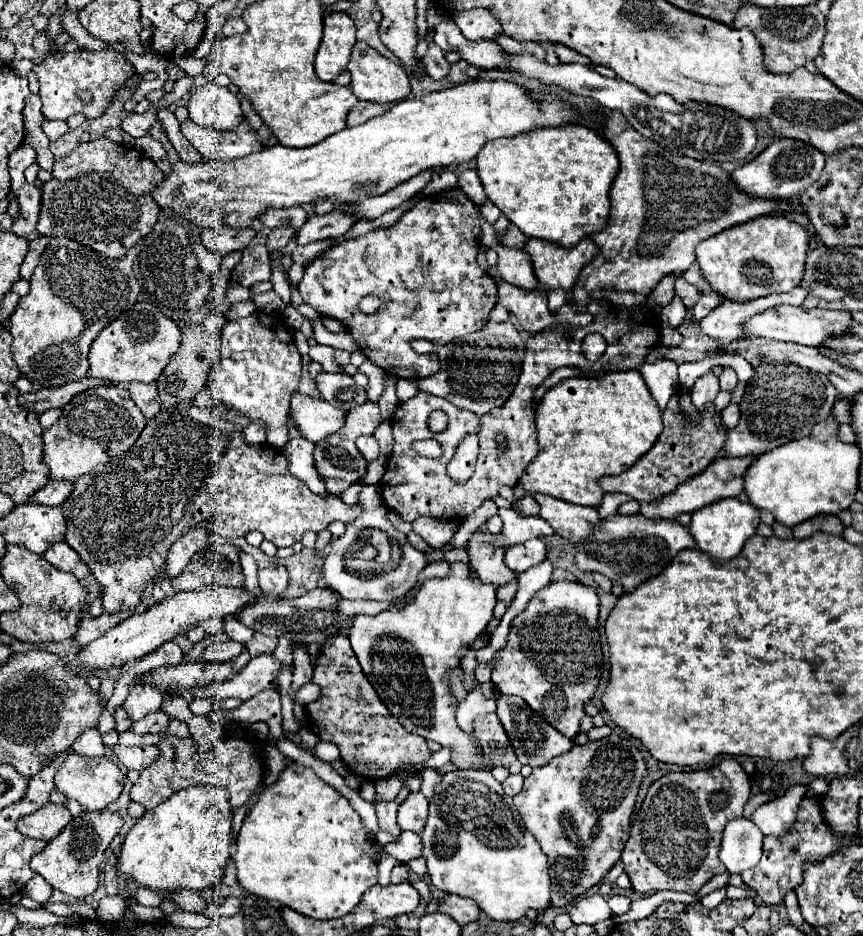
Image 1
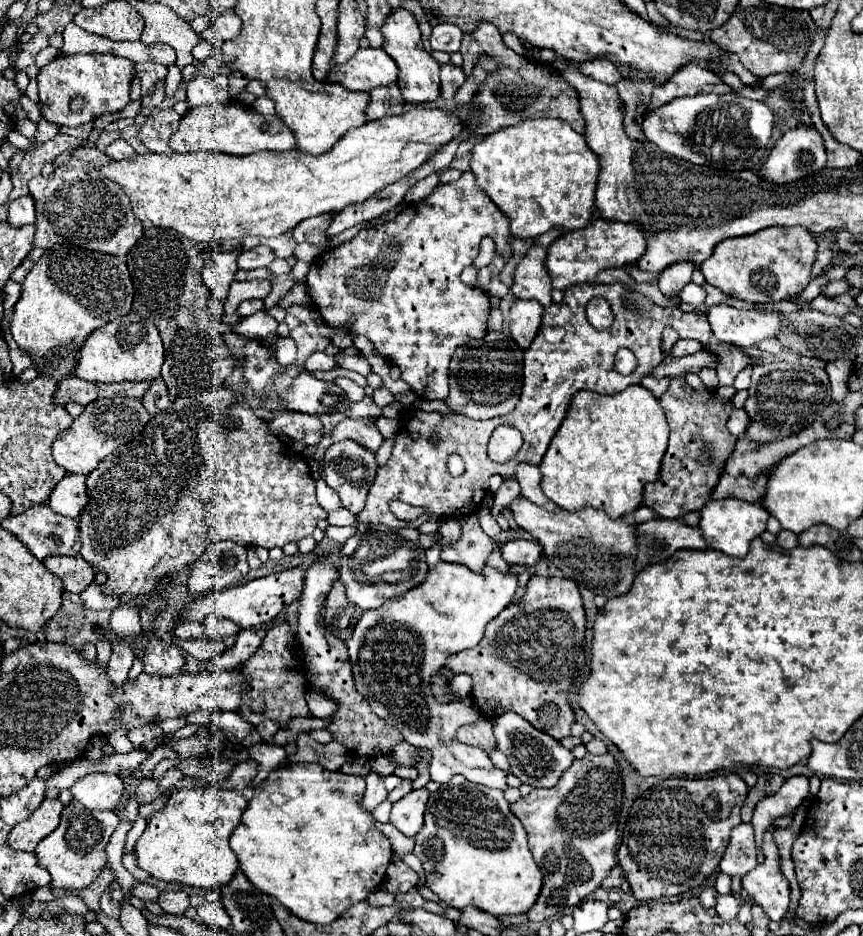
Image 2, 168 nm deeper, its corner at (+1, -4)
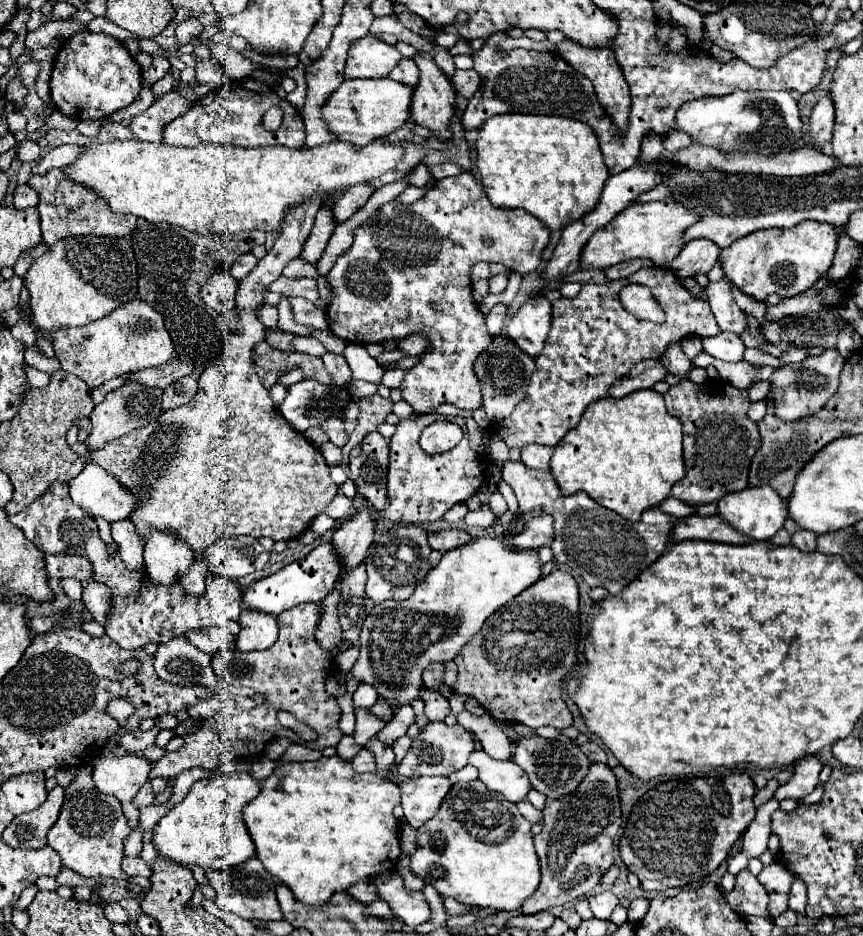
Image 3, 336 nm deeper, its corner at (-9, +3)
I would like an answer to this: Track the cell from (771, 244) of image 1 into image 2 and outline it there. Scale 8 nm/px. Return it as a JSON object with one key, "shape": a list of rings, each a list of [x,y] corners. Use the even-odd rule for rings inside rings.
{"shape":[[[765,228],[751,236],[727,238],[715,246],[715,252],[701,264],[707,284],[743,302],[781,302],[799,294],[811,282],[815,262],[815,236],[805,228]]]}

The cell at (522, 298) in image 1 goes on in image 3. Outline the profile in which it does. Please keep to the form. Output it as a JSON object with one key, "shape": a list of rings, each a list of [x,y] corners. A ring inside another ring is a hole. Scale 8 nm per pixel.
{"shape":[[[547,297],[529,299],[505,325],[503,335],[509,337],[529,357],[537,357],[545,345],[551,327],[551,303]]]}

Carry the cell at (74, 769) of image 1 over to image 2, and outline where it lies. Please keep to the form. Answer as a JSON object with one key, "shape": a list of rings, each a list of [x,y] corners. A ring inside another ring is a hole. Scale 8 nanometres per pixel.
{"shape":[[[95,772],[79,778],[71,788],[73,800],[89,810],[113,810],[123,796],[123,782],[117,774]]]}

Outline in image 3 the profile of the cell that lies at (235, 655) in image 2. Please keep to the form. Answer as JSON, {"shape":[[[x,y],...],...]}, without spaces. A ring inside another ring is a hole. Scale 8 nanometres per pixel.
{"shape":[[[247,609],[239,617],[241,633],[237,635],[239,651],[257,651],[267,649],[277,641],[277,617],[269,613],[247,613]]]}

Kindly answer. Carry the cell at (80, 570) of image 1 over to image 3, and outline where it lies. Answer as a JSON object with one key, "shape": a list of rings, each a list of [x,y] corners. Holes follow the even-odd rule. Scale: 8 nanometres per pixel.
{"shape":[[[45,555],[45,571],[49,577],[75,577],[77,581],[85,581],[93,577],[91,563],[85,557],[77,555]]]}

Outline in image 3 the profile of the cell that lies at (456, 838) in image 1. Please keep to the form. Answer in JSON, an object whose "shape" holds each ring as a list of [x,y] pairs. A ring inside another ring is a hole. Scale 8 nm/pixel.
{"shape":[[[473,781],[473,783],[467,783],[465,787],[453,787],[449,791],[449,795],[445,797],[439,813],[427,821],[419,831],[417,831],[417,849],[415,853],[411,855],[411,873],[421,877],[425,883],[433,885],[437,889],[437,893],[441,897],[453,897],[455,901],[459,903],[465,903],[465,905],[471,905],[471,907],[477,907],[477,909],[483,909],[483,907],[491,907],[491,909],[497,909],[497,911],[517,911],[523,901],[537,889],[539,881],[541,881],[541,873],[539,873],[539,859],[537,859],[537,853],[535,853],[535,847],[533,847],[533,835],[531,835],[531,823],[519,813],[517,805],[509,803],[501,793],[493,793],[489,791],[481,781]]]}

